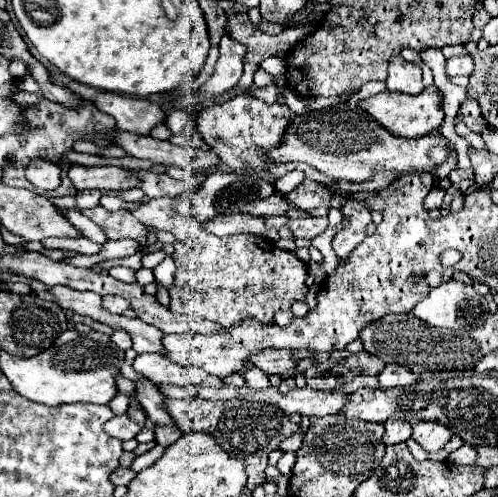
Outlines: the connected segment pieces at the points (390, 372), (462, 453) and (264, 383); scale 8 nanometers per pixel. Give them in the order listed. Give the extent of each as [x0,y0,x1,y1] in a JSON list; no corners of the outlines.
[[379,363,417,387],[449,445,477,465],[245,365,269,389]]

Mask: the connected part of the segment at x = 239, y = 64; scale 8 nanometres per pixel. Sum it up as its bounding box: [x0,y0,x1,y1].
[201,35,247,93]

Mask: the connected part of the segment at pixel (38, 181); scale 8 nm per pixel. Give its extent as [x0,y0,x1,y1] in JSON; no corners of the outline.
[27,161,61,189]

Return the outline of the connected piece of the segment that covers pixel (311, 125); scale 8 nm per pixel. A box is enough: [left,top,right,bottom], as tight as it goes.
[263,95,455,181]

